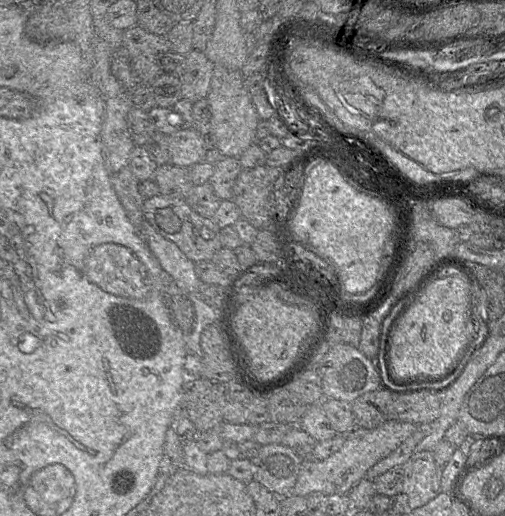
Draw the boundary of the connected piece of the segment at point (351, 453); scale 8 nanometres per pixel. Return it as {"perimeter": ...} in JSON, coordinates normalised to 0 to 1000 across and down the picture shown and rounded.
{"perimeter":[[[764,812],[737,831],[703,828],[683,843],[679,862],[646,890],[598,888],[578,957],[598,963],[626,953],[644,961],[687,959],[743,899],[782,874],[826,828],[828,824],[786,812]]]}

